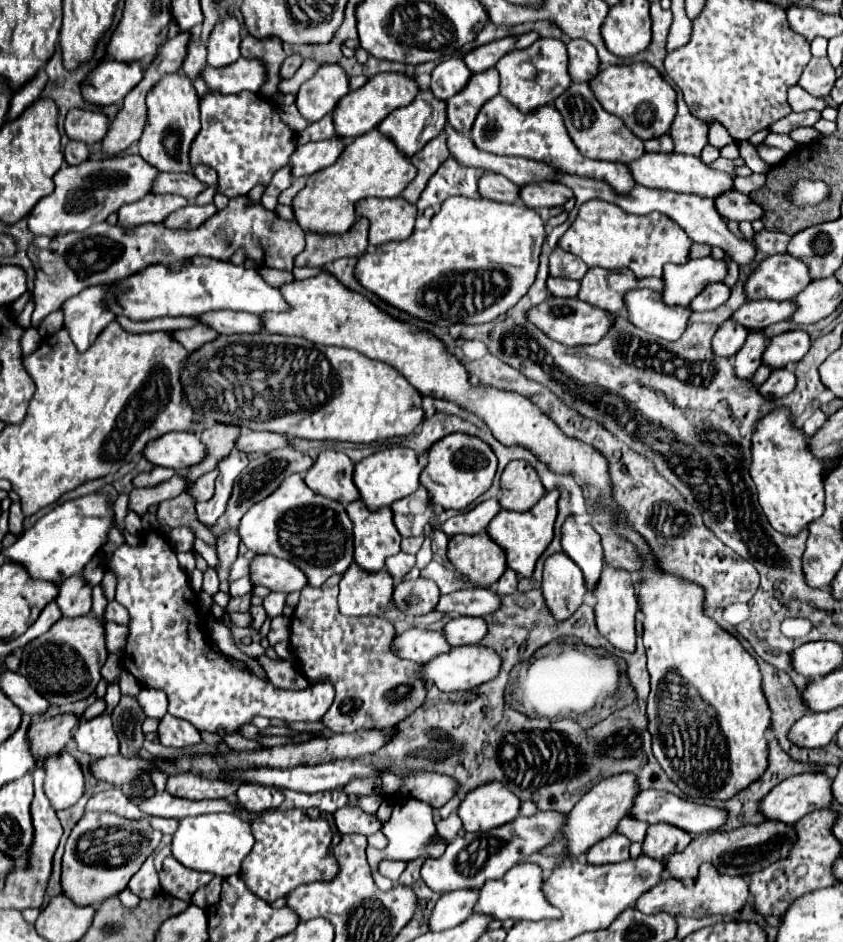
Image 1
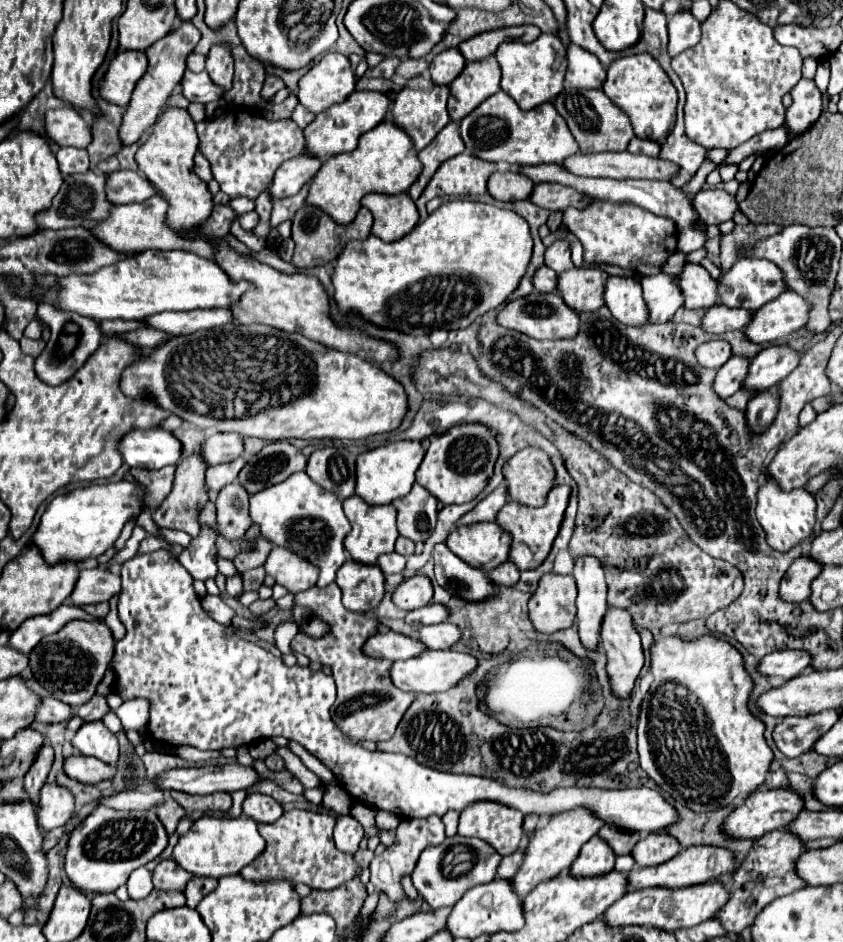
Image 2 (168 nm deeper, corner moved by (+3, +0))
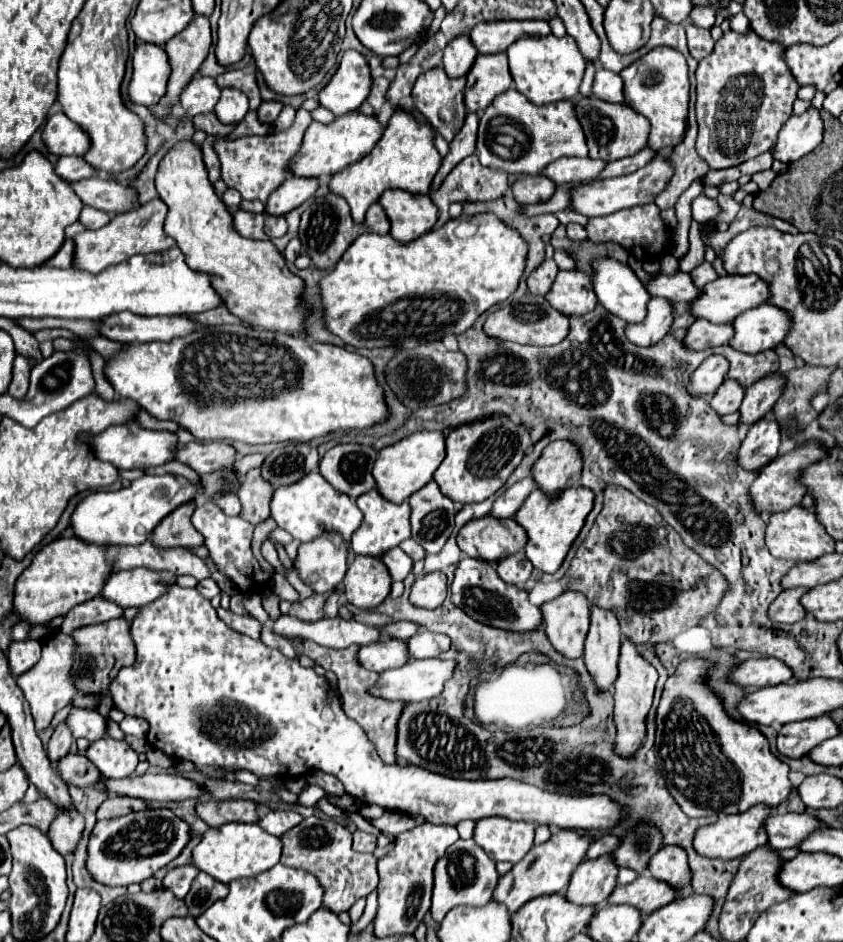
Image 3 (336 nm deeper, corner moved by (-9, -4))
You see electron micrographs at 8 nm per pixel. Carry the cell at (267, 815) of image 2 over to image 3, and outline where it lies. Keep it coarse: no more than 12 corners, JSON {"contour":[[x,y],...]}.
{"contour":[[270,810],[260,826],[282,836],[302,822],[294,810]]}

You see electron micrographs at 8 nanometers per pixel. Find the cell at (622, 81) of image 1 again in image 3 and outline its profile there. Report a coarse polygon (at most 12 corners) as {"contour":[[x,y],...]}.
{"contour":[[652,48],[620,76],[626,104],[652,124],[648,146],[680,144],[686,58]]}

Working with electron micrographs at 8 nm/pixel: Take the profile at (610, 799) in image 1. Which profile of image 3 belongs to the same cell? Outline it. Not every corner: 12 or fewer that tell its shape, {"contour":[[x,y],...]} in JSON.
{"contour":[[558,830],[498,880],[514,914],[562,894],[592,838]]}

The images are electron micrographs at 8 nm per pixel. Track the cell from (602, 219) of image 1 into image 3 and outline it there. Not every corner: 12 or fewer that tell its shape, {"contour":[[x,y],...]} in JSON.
{"contour":[[656,204],[632,206],[586,226],[642,262],[672,250]]}

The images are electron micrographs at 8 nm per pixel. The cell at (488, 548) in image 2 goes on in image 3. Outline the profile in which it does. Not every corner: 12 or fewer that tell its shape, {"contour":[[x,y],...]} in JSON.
{"contour":[[482,516],[460,528],[466,556],[498,562],[528,536],[514,518]]}

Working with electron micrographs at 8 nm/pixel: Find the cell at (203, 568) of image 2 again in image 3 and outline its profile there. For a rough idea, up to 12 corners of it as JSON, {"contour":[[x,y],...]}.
{"contour":[[214,580],[198,582],[198,592],[212,600],[220,594]]}

